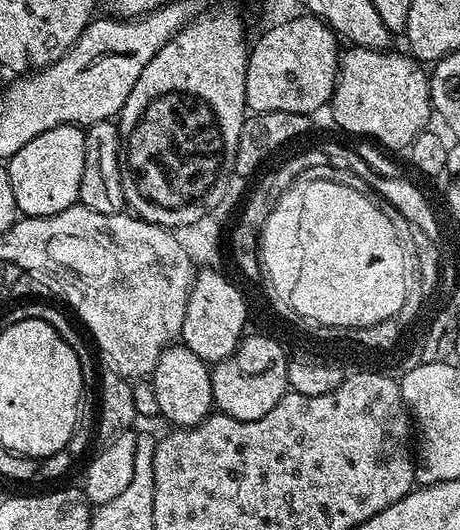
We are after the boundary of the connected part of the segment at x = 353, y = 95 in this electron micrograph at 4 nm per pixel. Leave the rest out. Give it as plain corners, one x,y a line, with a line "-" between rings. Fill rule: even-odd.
353,45
341,52
338,64
338,78
334,85
334,98
328,104
328,111
334,114
334,123
343,127
347,136
365,135
375,144
398,153
402,147
409,148
422,131
431,126
432,104
430,101
430,76
427,68
409,54
397,55
394,49
373,51

